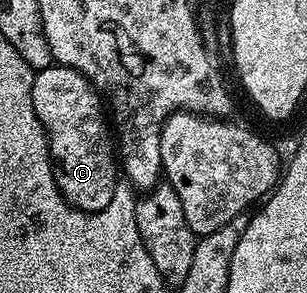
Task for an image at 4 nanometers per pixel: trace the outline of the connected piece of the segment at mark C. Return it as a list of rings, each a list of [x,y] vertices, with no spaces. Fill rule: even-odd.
[[[53,64],[35,71],[32,76],[32,99],[34,112],[48,135],[48,157],[52,159],[52,171],[62,196],[71,206],[88,214],[97,214],[106,209],[118,185],[118,154],[114,149],[114,138],[106,121],[106,106],[101,95],[82,72],[69,66]]]

